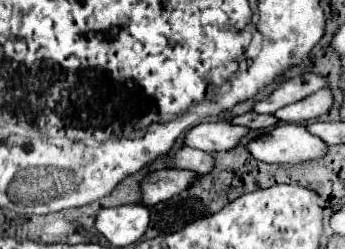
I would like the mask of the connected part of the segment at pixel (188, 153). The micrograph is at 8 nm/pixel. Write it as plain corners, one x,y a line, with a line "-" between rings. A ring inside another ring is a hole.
185,146
177,158
175,158
175,168
183,168
183,170
193,170
197,174
207,174
209,170
213,170
215,160
211,154
205,154
197,148
189,148

